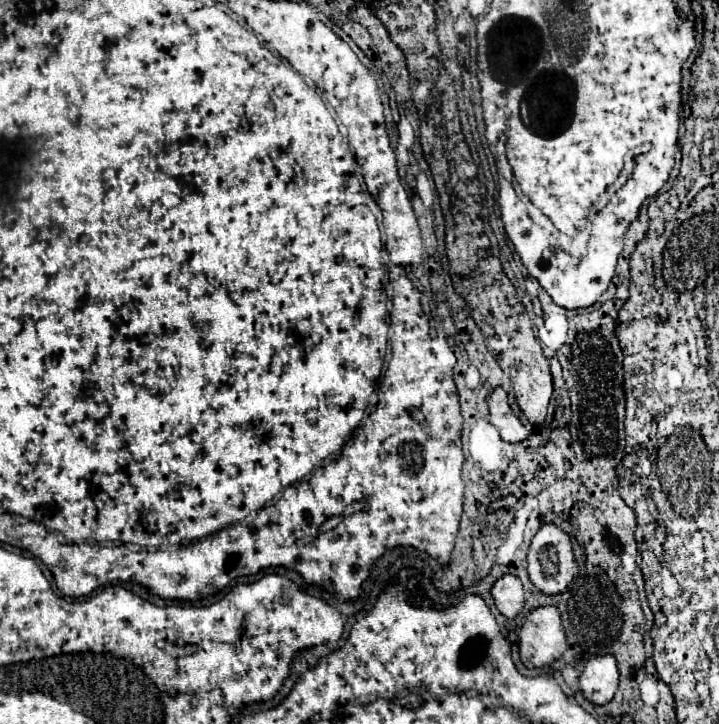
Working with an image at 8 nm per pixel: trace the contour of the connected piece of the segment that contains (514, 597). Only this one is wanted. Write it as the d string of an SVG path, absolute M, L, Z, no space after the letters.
M505 574L503 578L499 578L493 588L491 594L495 598L495 606L497 610L505 616L505 618L515 618L521 608L523 608L523 586L521 580L513 574Z

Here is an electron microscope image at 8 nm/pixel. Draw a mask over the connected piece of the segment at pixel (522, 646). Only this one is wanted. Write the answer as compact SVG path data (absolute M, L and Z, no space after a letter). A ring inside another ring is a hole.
M535 608L519 630L519 654L525 668L543 668L563 656L567 648L559 610Z

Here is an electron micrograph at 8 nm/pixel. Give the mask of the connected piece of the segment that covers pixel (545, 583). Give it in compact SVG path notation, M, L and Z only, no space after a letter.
M545 524L532 539L527 555L527 572L533 586L547 596L565 592L565 588L571 584L571 580L575 576L575 568L577 568L577 564L573 558L569 534L565 534L555 524Z

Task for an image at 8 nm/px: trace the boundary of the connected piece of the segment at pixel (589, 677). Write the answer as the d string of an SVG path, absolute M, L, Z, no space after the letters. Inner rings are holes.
M611 654L593 656L589 658L579 676L579 690L591 704L603 706L613 700L617 682L619 682L617 660Z

